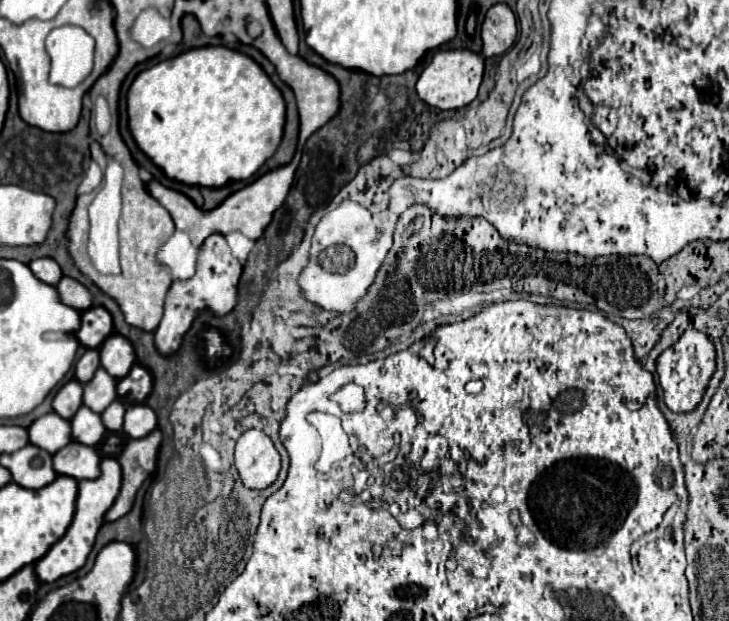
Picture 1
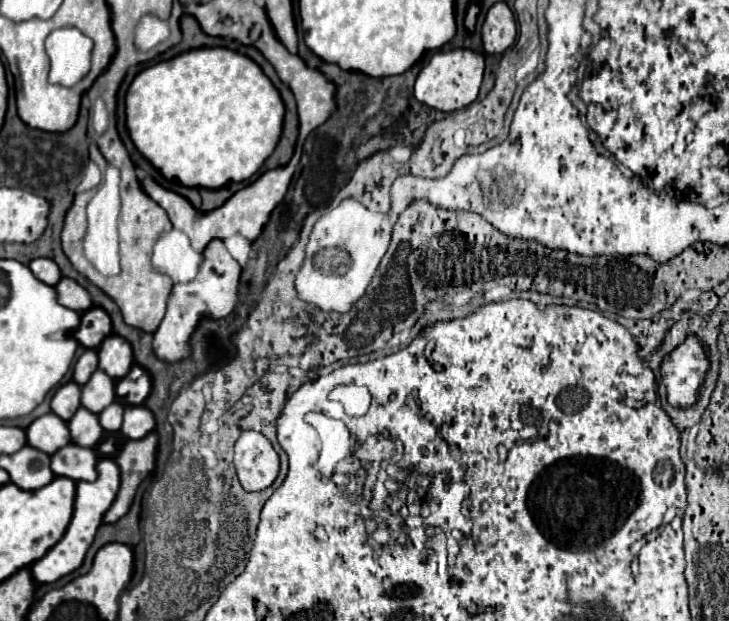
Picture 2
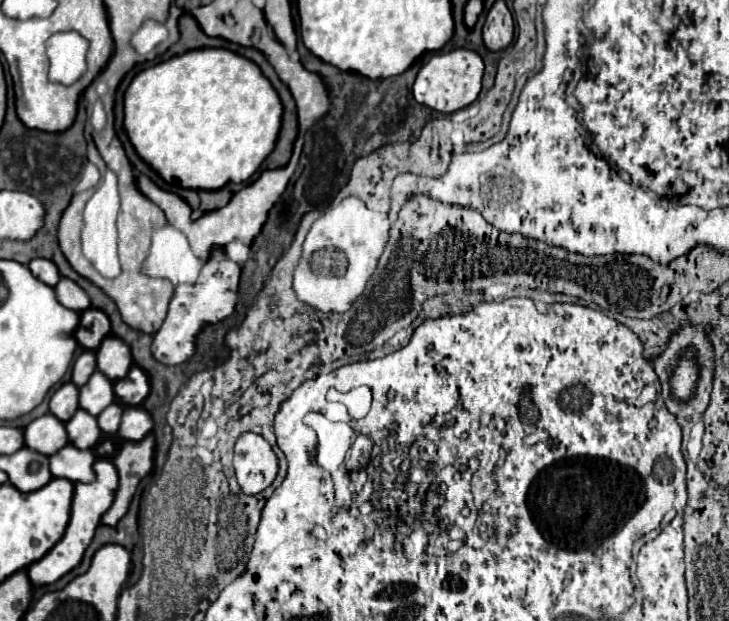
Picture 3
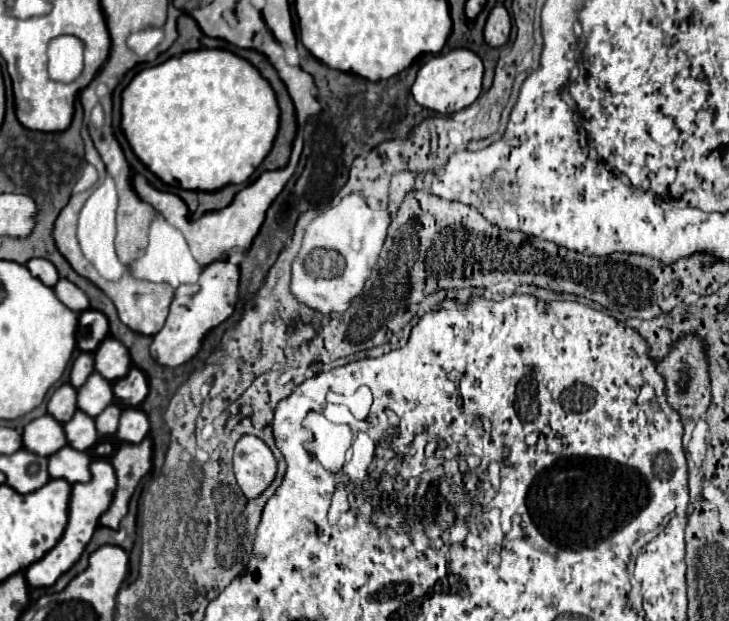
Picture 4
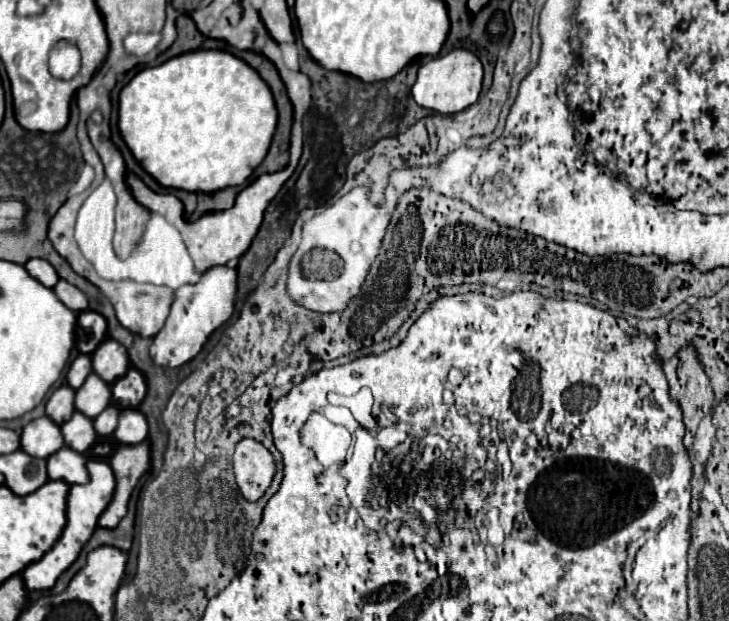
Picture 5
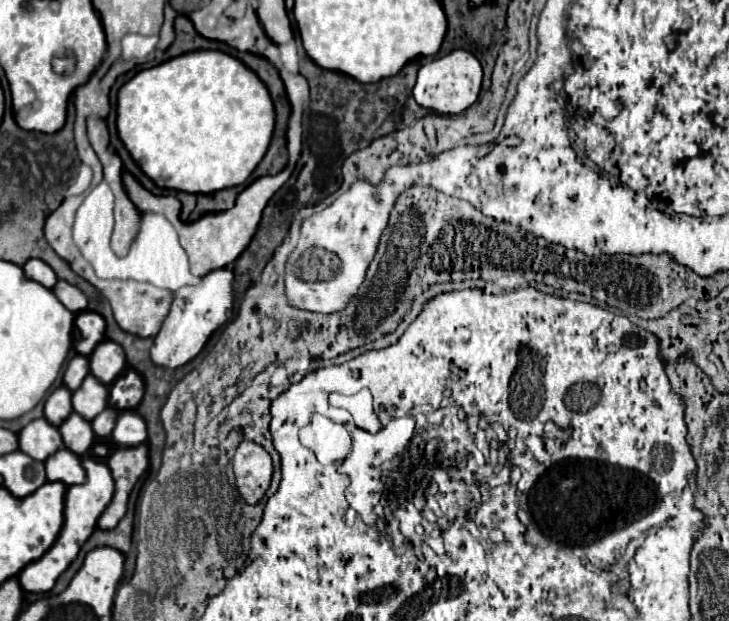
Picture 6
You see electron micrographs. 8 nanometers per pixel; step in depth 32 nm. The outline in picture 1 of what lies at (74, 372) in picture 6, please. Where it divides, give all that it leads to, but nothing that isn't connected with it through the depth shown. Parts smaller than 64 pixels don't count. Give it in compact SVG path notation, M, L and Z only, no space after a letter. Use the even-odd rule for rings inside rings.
M94 348L86 350L84 356L76 364L76 380L86 384L88 380L92 380L94 372L98 370L98 366L100 366L100 352L94 350Z

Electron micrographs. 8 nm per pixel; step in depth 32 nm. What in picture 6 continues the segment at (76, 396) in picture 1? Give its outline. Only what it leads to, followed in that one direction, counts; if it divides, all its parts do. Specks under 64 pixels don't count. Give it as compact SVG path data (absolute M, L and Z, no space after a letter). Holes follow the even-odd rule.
M66 386L56 388L44 404L44 416L54 426L60 426L72 414L72 410L74 410L72 408L72 390L68 390Z

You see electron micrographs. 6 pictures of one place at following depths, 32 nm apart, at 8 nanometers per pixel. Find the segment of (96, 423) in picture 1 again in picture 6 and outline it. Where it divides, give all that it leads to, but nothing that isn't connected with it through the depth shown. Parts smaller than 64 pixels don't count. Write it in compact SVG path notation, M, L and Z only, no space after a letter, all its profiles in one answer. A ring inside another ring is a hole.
M72 412L66 422L62 422L60 434L64 438L64 446L76 454L84 454L96 438L96 434L92 432L90 420L84 420L76 412Z

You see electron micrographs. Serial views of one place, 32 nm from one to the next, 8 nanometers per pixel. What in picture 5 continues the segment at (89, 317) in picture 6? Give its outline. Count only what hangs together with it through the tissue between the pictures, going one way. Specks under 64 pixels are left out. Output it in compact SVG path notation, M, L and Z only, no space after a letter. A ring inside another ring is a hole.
M84 310L78 314L78 330L80 336L76 342L78 350L84 354L90 354L96 350L96 346L106 338L106 320L102 314L94 312L94 310Z

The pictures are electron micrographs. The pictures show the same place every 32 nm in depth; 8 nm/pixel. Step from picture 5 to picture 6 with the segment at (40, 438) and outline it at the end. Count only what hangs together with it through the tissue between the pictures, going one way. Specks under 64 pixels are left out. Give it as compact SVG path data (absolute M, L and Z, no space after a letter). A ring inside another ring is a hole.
M46 418L32 420L20 432L20 450L32 456L34 460L46 460L50 454L62 448L60 430L50 424Z

